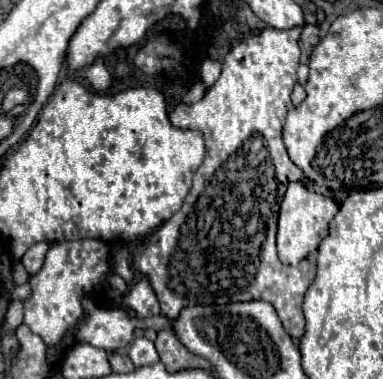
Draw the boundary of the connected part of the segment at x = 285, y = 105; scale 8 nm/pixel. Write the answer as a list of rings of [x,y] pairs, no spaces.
[[[261,28],[259,34],[243,38],[227,52],[223,72],[209,88],[207,96],[195,104],[177,104],[169,116],[173,126],[201,130],[207,148],[205,160],[193,176],[193,186],[181,210],[161,224],[149,240],[145,236],[133,248],[133,268],[149,276],[161,310],[169,320],[175,320],[187,306],[265,300],[273,304],[285,332],[293,340],[301,340],[305,334],[305,316],[301,306],[305,292],[315,280],[315,264],[297,264],[297,268],[283,266],[275,250],[277,214],[285,188],[289,182],[303,178],[303,172],[289,160],[281,138],[285,114],[293,106],[291,90],[297,82],[297,66],[301,56],[297,46],[299,34],[301,28]]]

